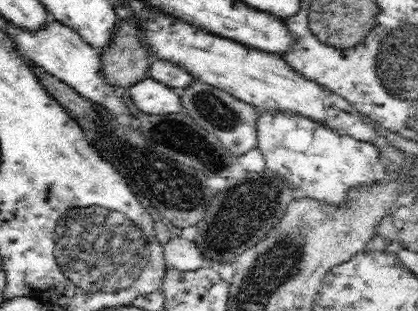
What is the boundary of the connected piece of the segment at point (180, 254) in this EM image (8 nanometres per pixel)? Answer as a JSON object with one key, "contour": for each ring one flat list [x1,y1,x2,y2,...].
{"contour":[[176,236,169,238,169,242,165,242,162,246,167,268,187,271,210,265,194,241]]}

